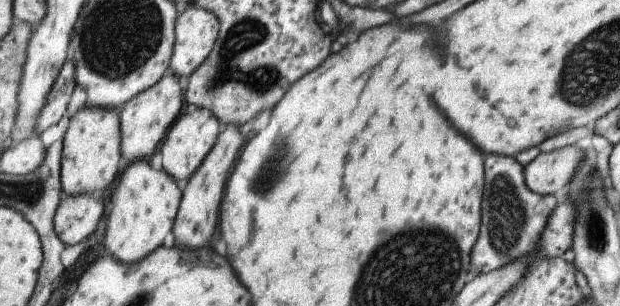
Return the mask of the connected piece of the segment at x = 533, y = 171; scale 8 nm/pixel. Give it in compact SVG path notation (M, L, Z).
M585 144L564 145L547 153L540 152L523 167L525 187L537 195L563 199L571 175L579 167L583 155L588 154L586 147Z

